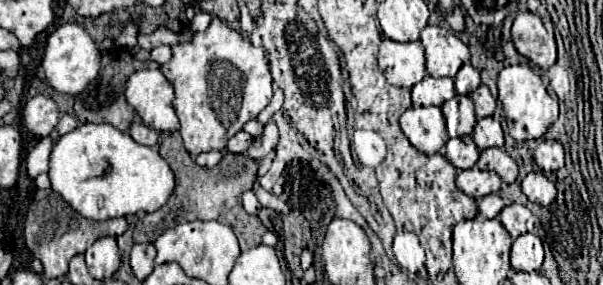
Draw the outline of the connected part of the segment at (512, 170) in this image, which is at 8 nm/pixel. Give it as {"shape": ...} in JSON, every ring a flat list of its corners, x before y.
{"shape":[[504,148,482,150,480,160,478,160,478,168,496,172,506,184,512,184,518,178,518,164,506,154]]}

